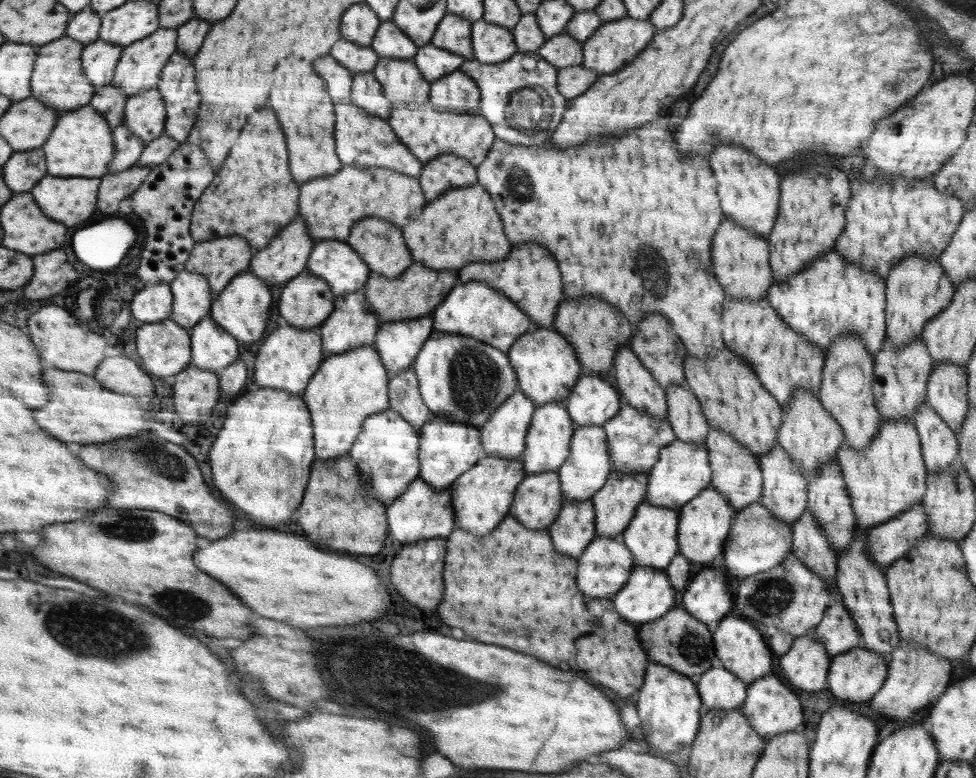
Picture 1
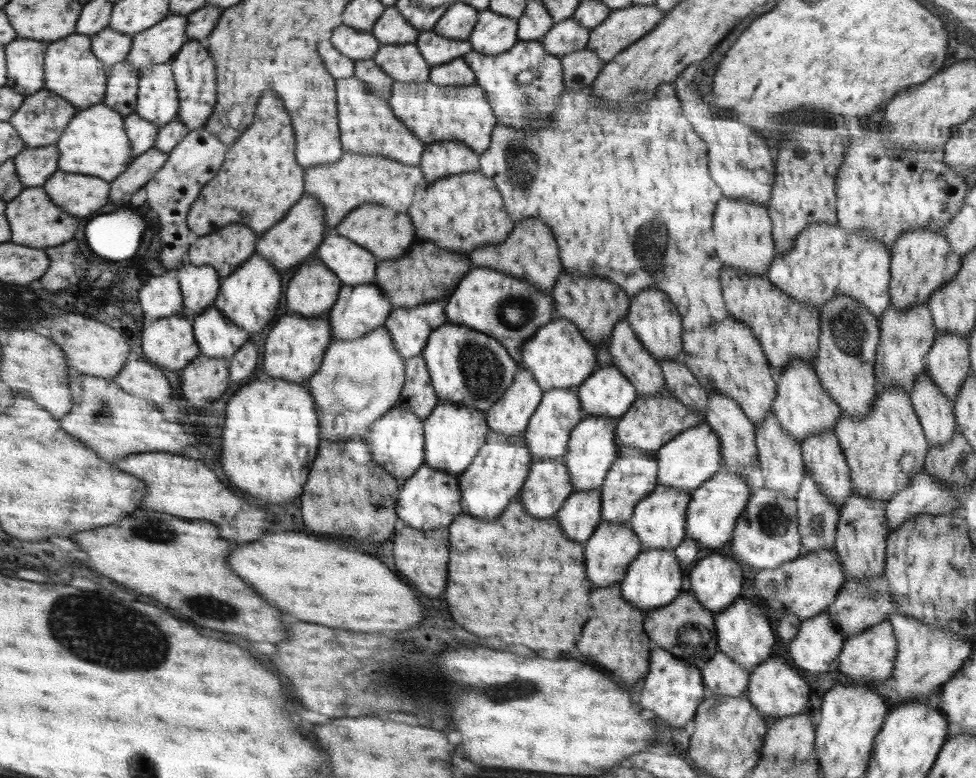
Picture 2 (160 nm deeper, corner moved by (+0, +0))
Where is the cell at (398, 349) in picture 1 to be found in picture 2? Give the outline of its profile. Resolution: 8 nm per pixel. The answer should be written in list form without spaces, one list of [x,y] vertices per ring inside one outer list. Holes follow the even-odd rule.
[[[447,298],[416,307],[392,311],[384,327],[391,333],[392,344],[406,361],[421,354],[432,331],[447,323]]]

